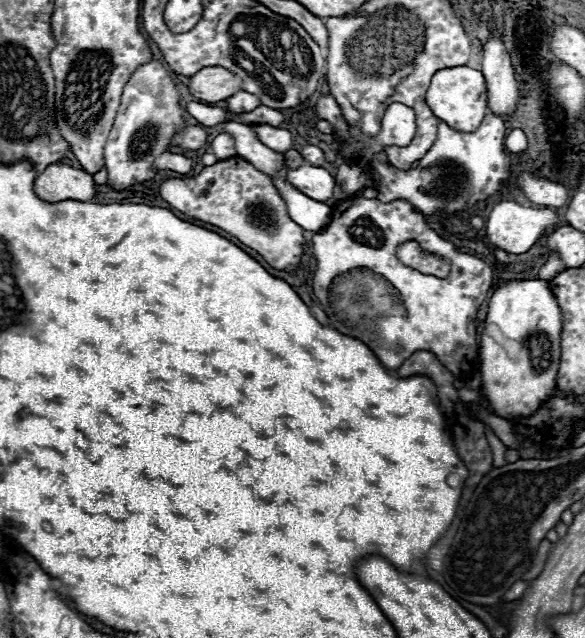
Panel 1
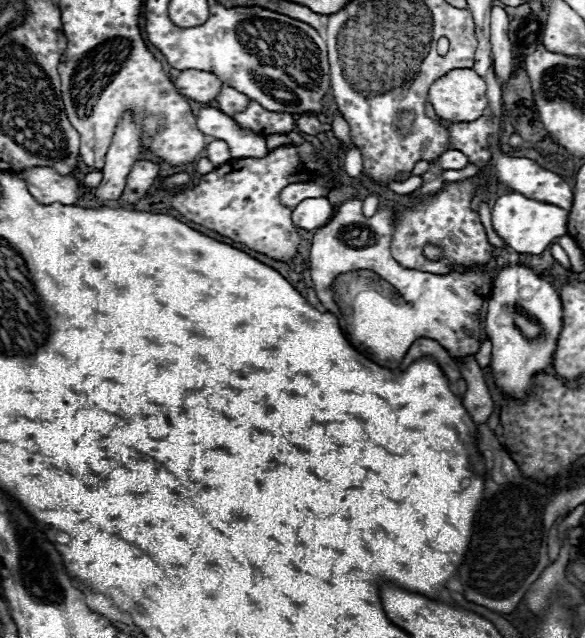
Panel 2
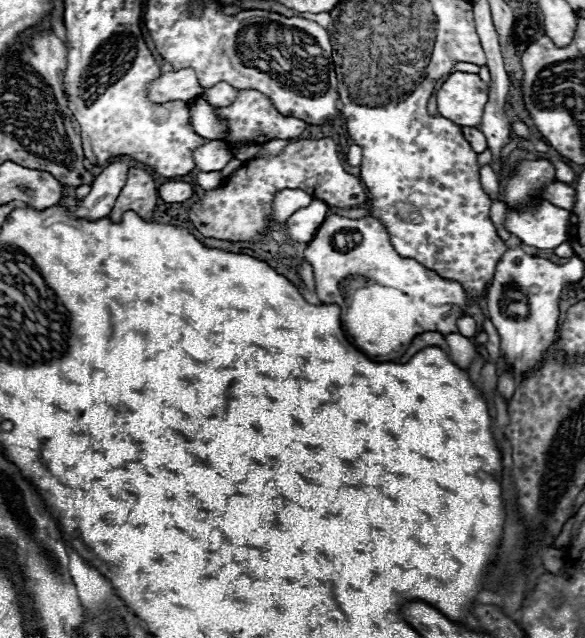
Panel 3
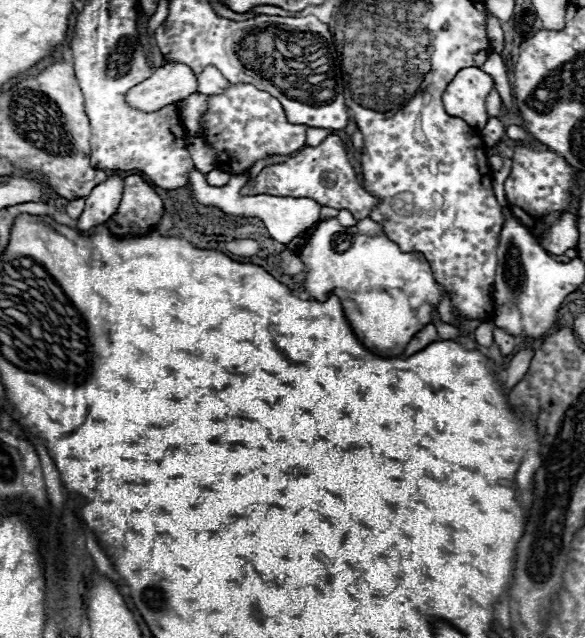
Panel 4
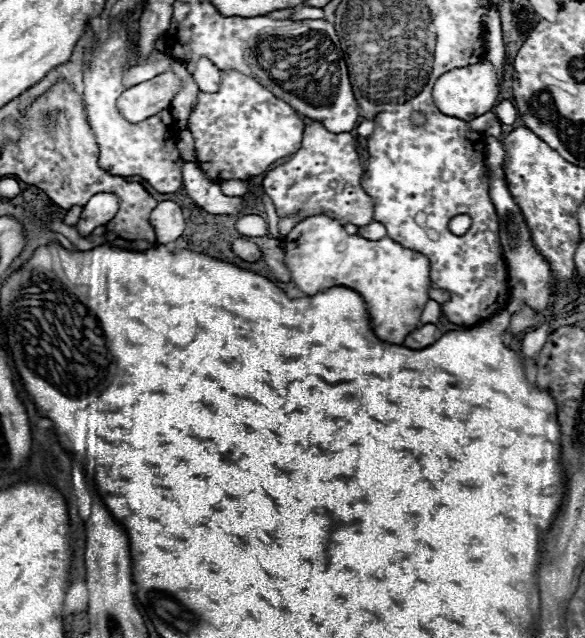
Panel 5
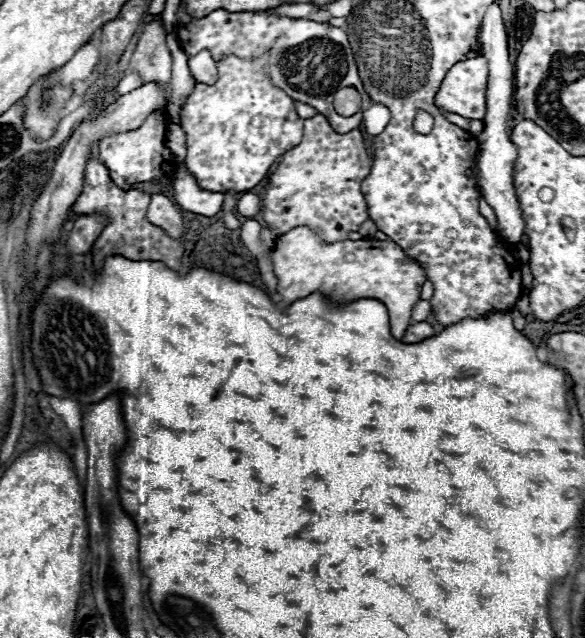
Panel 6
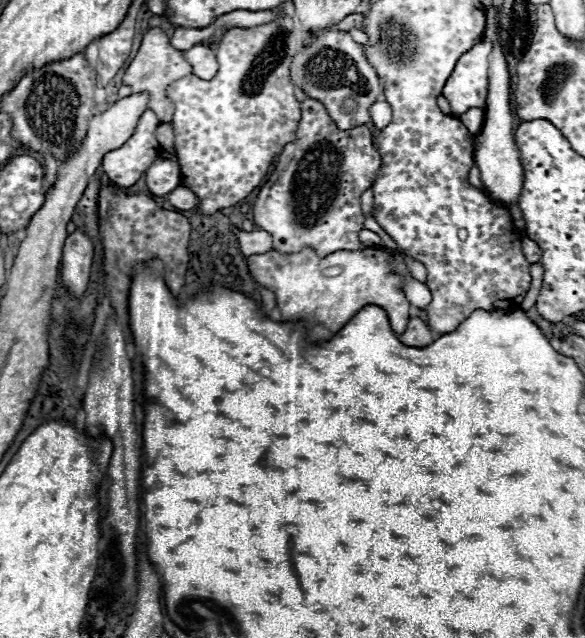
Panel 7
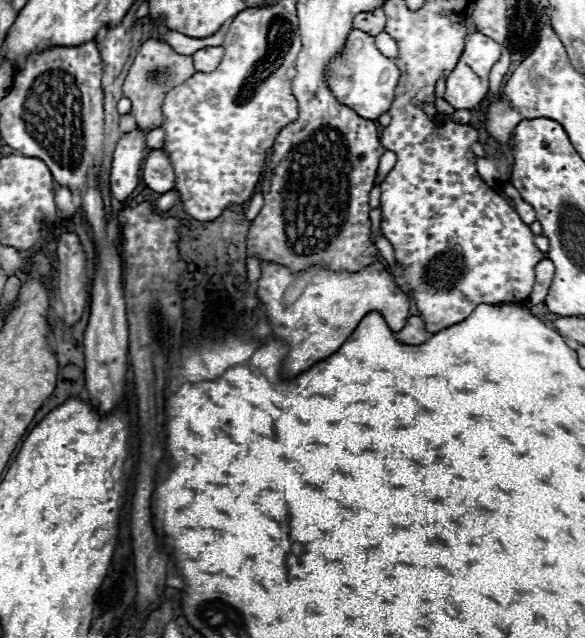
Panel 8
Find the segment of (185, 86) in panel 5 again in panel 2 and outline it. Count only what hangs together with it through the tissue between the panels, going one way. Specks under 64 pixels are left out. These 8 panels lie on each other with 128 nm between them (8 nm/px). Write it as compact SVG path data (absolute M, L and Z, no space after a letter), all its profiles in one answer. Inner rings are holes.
M202 108L198 112L198 128L208 136L224 140L230 146L234 158L248 158L248 156L260 158L268 154L264 136L240 128L230 116L226 116L216 108Z

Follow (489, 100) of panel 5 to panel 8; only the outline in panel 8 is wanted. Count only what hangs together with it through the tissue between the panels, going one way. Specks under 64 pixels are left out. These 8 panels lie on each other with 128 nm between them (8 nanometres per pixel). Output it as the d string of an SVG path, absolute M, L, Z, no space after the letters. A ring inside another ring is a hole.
M480 32L470 34L466 38L466 46L456 68L446 78L444 100L452 104L456 110L472 110L474 106L478 106L488 92L488 74L490 74L490 68L500 60L500 54L502 54L502 46L496 44L496 40L488 40L488 36Z

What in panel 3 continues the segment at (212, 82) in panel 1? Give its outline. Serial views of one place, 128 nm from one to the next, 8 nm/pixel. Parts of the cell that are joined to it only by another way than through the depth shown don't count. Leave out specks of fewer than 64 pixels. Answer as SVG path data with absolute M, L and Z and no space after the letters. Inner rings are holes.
M190 68L164 72L158 80L148 86L148 96L152 102L170 102L170 100L184 100L190 102L196 96L202 96L206 88L200 86L196 74Z

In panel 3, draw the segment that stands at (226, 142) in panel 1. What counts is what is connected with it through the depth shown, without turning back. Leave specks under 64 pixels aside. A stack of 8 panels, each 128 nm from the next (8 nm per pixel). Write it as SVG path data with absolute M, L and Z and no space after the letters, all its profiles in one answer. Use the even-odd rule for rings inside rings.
M210 140L194 152L194 160L198 170L214 172L222 170L232 160L232 152L222 140Z

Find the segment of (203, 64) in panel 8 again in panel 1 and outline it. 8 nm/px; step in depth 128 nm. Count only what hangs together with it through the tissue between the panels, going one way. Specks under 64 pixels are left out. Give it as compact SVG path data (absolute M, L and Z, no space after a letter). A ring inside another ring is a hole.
M244 90L236 92L236 94L230 96L226 102L228 102L228 110L230 110L230 112L236 112L236 114L252 112L252 108L258 108L258 106L262 104L256 96L252 96L252 94L244 92Z

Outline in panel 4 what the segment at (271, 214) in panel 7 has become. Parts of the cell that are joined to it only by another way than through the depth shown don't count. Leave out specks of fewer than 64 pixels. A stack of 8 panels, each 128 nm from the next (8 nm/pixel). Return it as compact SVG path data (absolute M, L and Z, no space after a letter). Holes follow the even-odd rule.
M336 134L326 136L324 142L320 146L316 146L316 148L304 146L302 150L290 154L288 160L282 162L282 164L266 166L254 178L254 182L246 182L244 184L240 194L242 196L258 196L258 194L308 196L308 198L320 202L322 206L336 208L336 210L348 210L348 212L352 212L352 216L356 220L368 218L370 208L378 204L378 200L360 186L360 182L358 182L358 178L356 178L356 174L354 174L354 170L352 170L352 166L348 162L344 144Z

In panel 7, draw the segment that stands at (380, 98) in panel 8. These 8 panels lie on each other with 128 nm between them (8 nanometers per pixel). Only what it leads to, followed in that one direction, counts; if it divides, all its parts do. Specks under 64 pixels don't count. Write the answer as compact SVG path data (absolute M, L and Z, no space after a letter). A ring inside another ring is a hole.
M326 28L312 36L308 44L304 44L290 64L290 78L296 88L300 88L308 98L320 100L326 106L326 112L330 118L338 124L340 130L350 130L354 126L362 126L370 122L368 108L382 96L382 84L378 80L378 74L368 64L362 44L354 42L352 36L344 30ZM356 92L358 94L358 108L352 114L344 114L340 110L340 102Z

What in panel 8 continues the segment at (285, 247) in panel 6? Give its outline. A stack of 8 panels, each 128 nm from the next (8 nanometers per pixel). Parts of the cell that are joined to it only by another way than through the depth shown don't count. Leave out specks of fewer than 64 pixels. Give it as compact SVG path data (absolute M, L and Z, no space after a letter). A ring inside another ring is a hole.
M378 260L358 272L334 272L320 266L292 272L290 268L272 262L260 262L260 270L258 298L266 304L272 334L286 340L290 346L282 364L284 378L292 378L308 370L314 362L334 354L368 312L380 312L394 332L400 332L408 320L410 300ZM284 298L290 298L292 302L284 306Z

